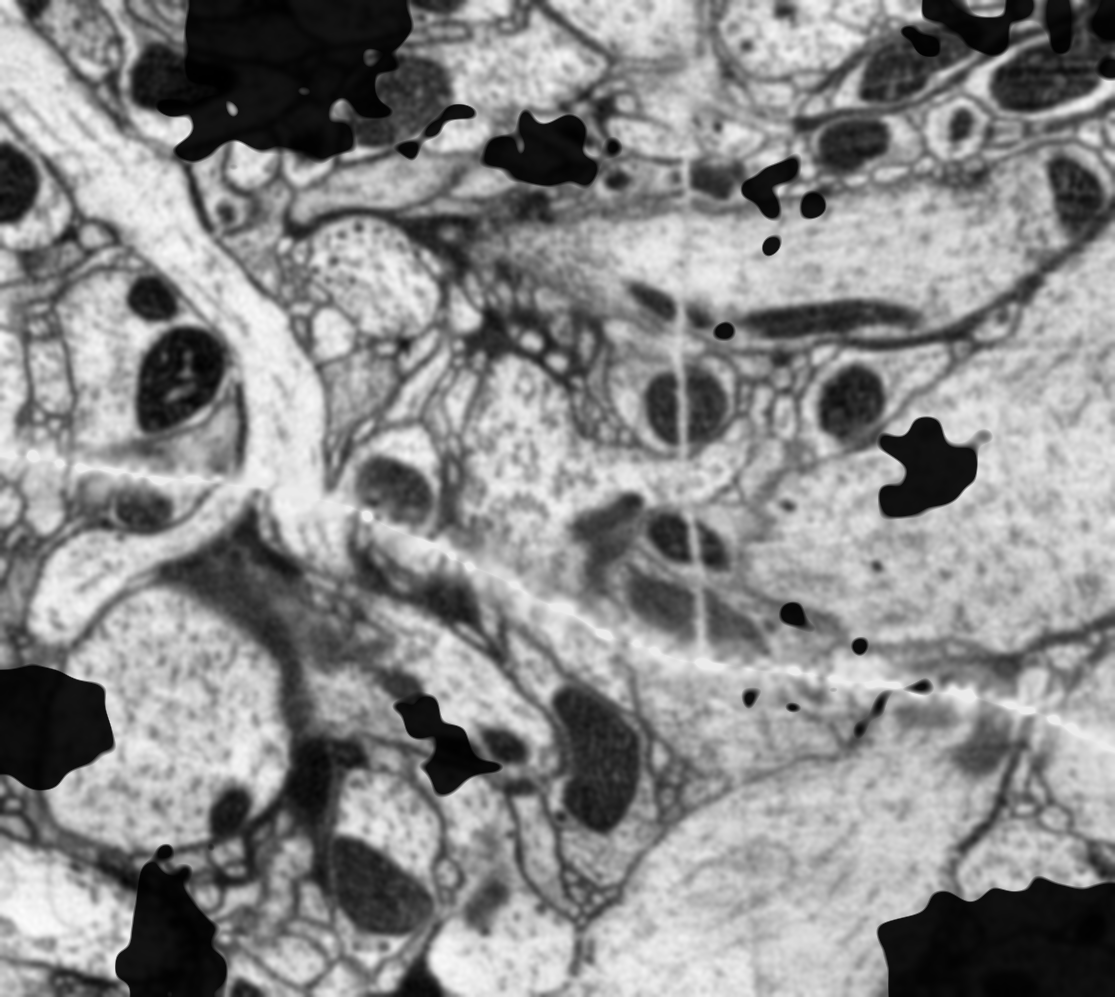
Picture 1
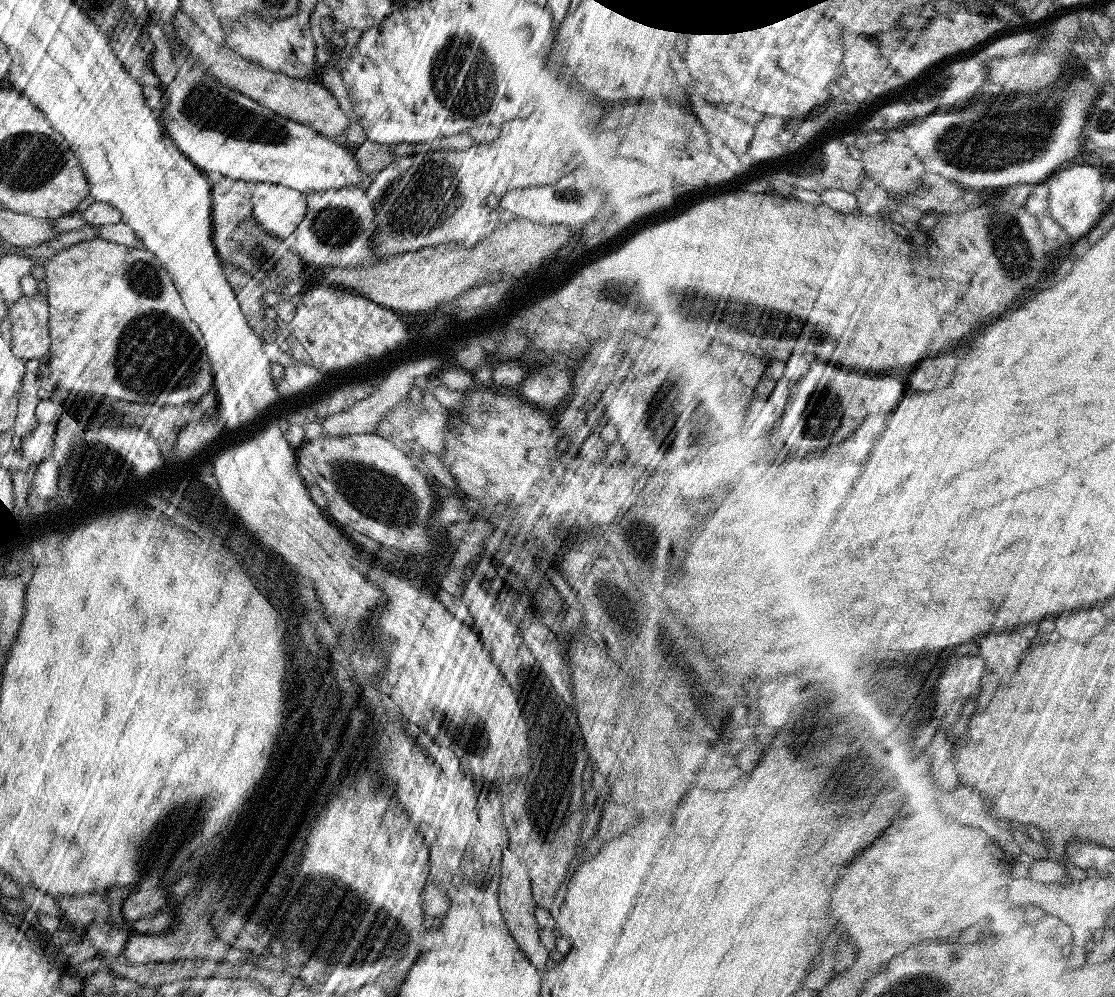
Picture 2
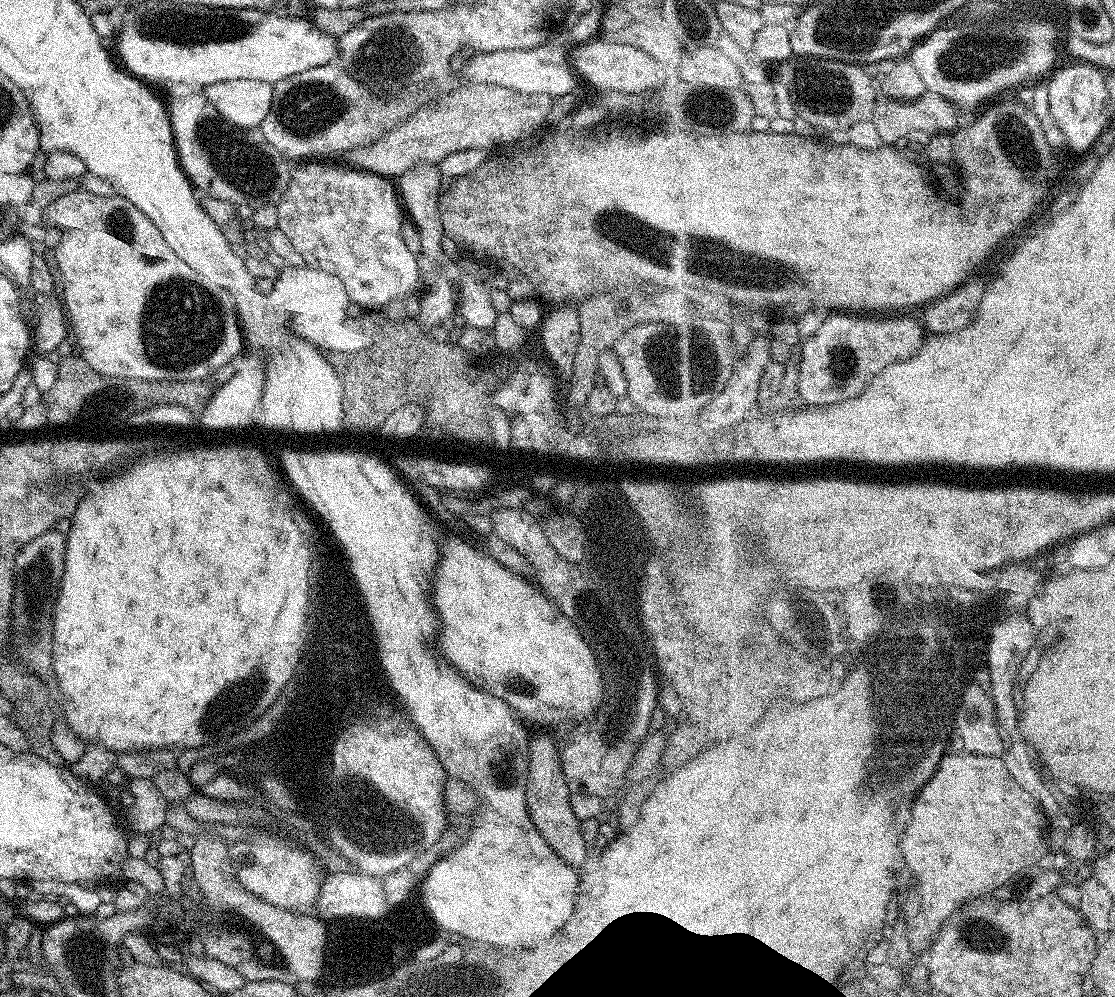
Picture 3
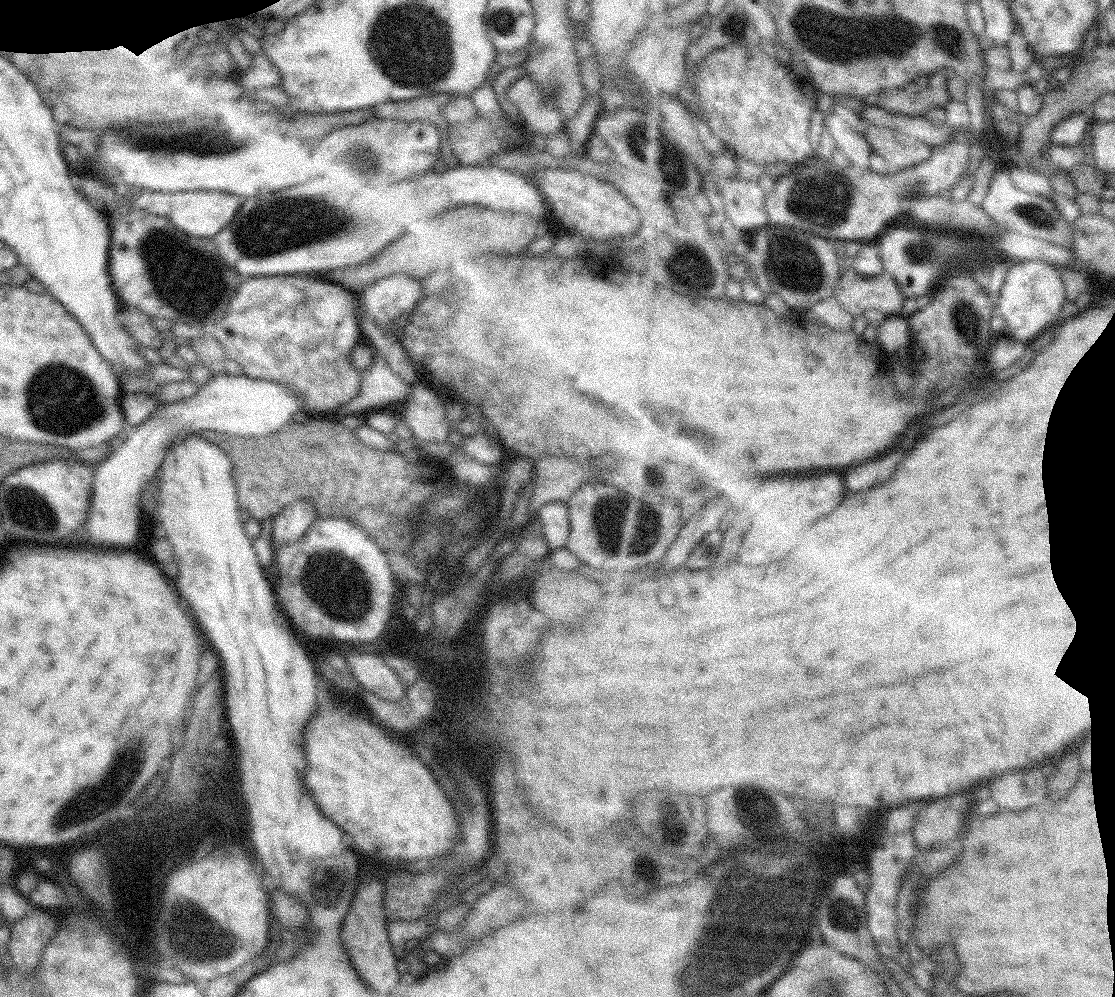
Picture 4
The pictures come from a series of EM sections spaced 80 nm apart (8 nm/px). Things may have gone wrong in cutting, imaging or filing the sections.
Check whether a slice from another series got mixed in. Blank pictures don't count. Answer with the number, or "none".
none

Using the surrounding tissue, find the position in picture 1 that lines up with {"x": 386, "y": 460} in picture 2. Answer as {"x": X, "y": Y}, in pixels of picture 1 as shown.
{"x": 418, "y": 458}

